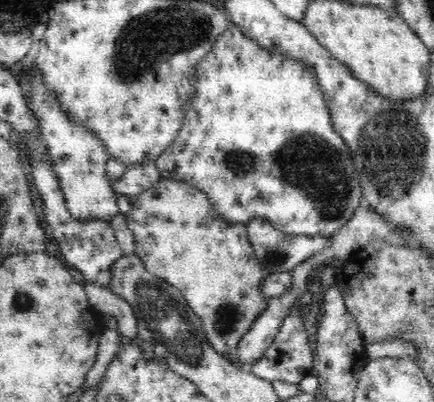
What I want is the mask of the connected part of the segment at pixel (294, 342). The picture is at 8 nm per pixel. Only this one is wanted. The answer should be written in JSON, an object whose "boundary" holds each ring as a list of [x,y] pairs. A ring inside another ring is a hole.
{"boundary":[[[293,305],[293,309],[290,309],[289,315],[281,322],[279,333],[273,340],[271,347],[249,369],[251,373],[270,382],[281,380],[297,384],[303,377],[313,376],[315,361],[314,347],[309,343],[309,331],[305,329],[305,321],[303,321],[299,309],[295,309],[295,305]]]}

